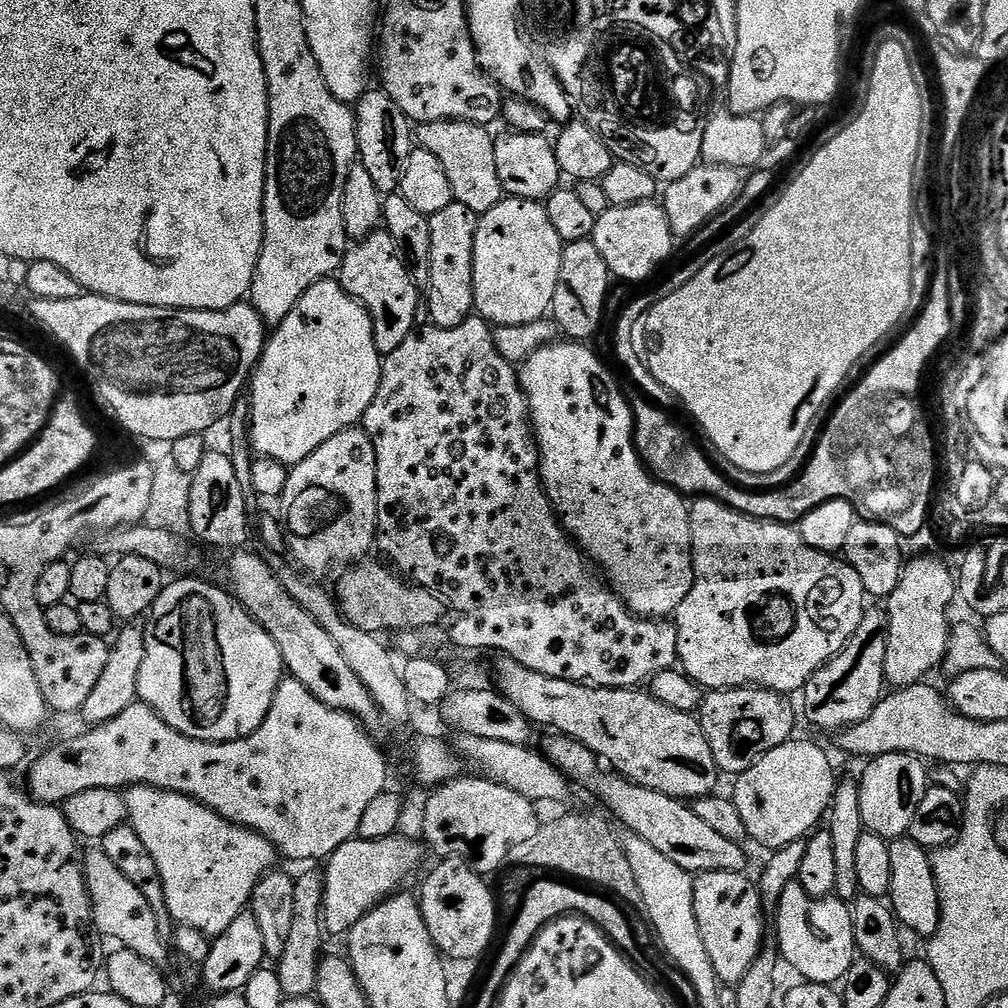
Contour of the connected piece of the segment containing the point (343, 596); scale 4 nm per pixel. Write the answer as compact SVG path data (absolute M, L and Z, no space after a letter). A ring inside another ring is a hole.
M362 562L345 569L336 596L341 612L349 624L367 632L404 632L407 628L432 628L446 613L445 601L431 589L409 584L387 565Z

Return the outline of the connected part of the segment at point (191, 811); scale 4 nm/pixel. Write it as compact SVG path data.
M133 784L123 793L128 811L127 823L142 838L158 874L162 878L162 890L166 894L166 906L176 924L194 926L209 938L222 935L226 926L238 918L251 905L254 886L277 867L278 853L275 846L265 836L251 832L249 828L238 826L222 818L205 804L177 792L167 792L152 788L148 784Z

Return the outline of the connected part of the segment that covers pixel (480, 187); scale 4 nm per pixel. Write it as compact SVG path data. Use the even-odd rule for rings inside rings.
M465 120L430 122L419 125L414 132L419 147L430 150L430 154L434 154L434 158L438 158L438 162L442 162L442 170L446 170L446 178L450 178L453 201L462 206L470 206L470 210L474 210L478 214L489 212L499 200L505 199L502 182L498 182L498 162L494 162L496 140L488 132L491 131L485 125L471 124Z

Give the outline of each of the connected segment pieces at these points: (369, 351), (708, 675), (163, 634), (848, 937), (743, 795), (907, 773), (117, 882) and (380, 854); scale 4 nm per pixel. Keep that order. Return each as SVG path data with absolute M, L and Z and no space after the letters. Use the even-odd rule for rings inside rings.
M336 278L320 280L314 286L310 286L310 290L306 290L306 294L302 294L302 298L298 298L294 310L290 310L290 314L286 314L286 318L281 324L275 325L273 332L276 333L273 336L271 333L267 337L264 352L260 355L260 363L256 365L250 377L250 392L252 388L252 396L250 395L250 447L257 457L291 466L310 458L310 454L314 454L314 450L318 450L318 446L322 446L324 442L330 442L330 438L334 438L334 434L347 428L357 427L363 421L367 408L374 401L375 395L378 394L382 357L374 342L374 326L370 314L341 286L339 279Z
M696 498L691 501L688 517L690 518L690 534L692 535L692 569L696 577L692 583L690 594L678 606L674 613L674 623L678 634L678 654L676 655L679 667L684 675L704 690L718 688L769 688L771 692L789 694L799 693L807 686L808 680L819 668L832 660L850 642L850 638L858 626L862 626L862 618L866 611L866 593L862 586L862 578L858 578L858 570L850 567L839 555L831 552L819 552L806 542L802 542L799 531L787 524L778 524L770 520L757 520L754 516L747 516L744 512L736 512L711 498Z
M180 578L177 579L180 580L177 584L169 583L154 602L150 616L151 619L154 618L156 621L152 624L152 632L150 628L150 631L147 633L148 645L146 646L146 654L142 658L142 670L138 674L136 695L143 703L149 704L167 724L174 726L174 730L178 730L190 738L214 742L215 744L241 740L242 737L249 736L251 732L258 730L258 726L262 726L262 722L274 702L274 694L278 690L281 680L285 679L286 676L284 659L274 642L274 638L270 638L270 634L266 634L264 627L240 605L239 600L235 596L229 594L225 589L224 593L222 589L215 588L214 585L207 584L204 580L192 579L196 578Z
M795 880L784 888L774 919L779 955L801 975L799 977L803 981L831 985L843 981L854 965L858 952L851 907L845 901L835 896L814 898Z
M793 738L788 743L770 750L750 770L739 773L736 805L738 814L742 814L742 822L746 822L749 837L757 840L767 850L786 847L788 843L805 839L817 827L816 823L825 819L832 802L838 776L832 773L832 764L828 756L816 744L807 744L804 740Z
M886 754L869 759L867 764L864 777L858 780L865 829L889 842L907 837L914 814L918 814L918 806L922 806L930 787L925 761L919 756Z
M96 850L82 860L84 881L92 899L92 923L101 937L117 940L120 948L129 948L138 958L146 958L146 962L164 966L168 960L166 937L158 934L158 922L154 918L154 910L150 910L150 902L142 895L142 890L106 858L102 850Z
M397 834L377 840L348 840L329 856L323 869L324 878L324 927L329 933L343 937L372 908L400 888L420 868L426 857L426 848L419 839Z

